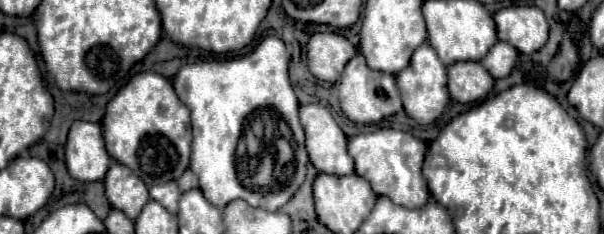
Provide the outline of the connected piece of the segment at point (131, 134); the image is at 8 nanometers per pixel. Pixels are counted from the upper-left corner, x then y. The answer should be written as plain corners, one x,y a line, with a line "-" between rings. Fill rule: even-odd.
137,73
109,103
101,121
109,155
127,165
147,187
179,179
189,165
191,123
189,109
175,97
173,85
159,73
-
167,155
169,159
155,159

